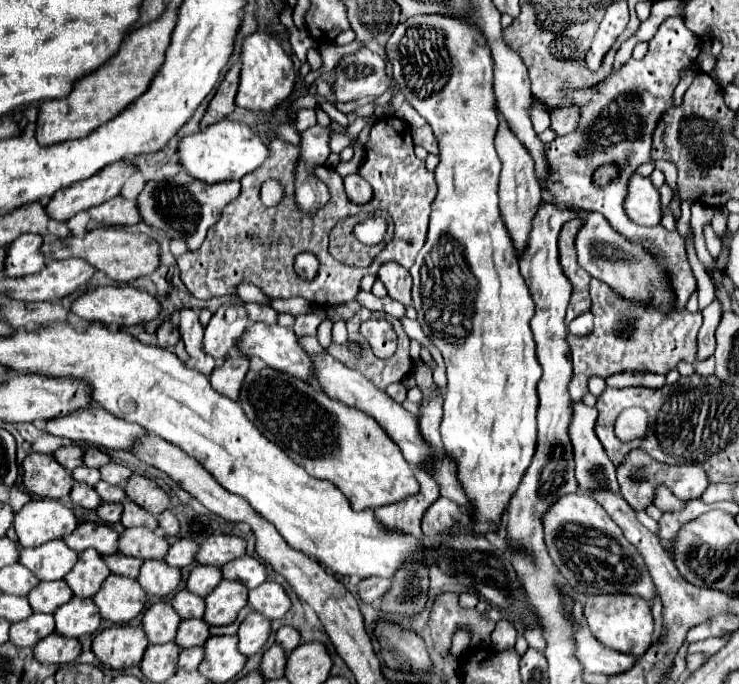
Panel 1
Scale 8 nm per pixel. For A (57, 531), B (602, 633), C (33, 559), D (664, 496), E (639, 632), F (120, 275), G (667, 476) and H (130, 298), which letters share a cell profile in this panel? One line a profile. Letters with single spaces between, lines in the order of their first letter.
A
B E
C
D
F
G
H

